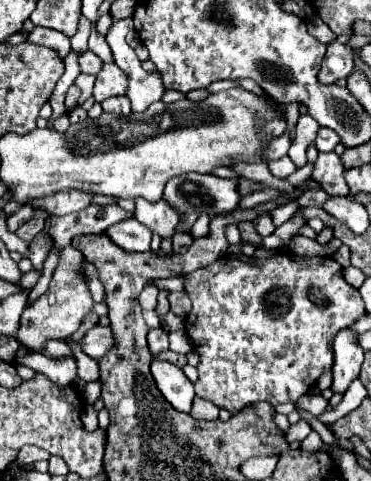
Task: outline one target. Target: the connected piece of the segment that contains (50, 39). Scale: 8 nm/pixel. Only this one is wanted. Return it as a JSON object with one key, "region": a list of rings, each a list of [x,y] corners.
{"region":[[[35,27],[29,35],[27,35],[29,43],[37,43],[37,45],[43,45],[43,47],[51,47],[53,51],[57,51],[57,55],[61,59],[65,59],[69,53],[71,53],[71,43],[69,39],[59,33],[59,31],[53,31],[53,29],[45,29],[45,27]]]}

